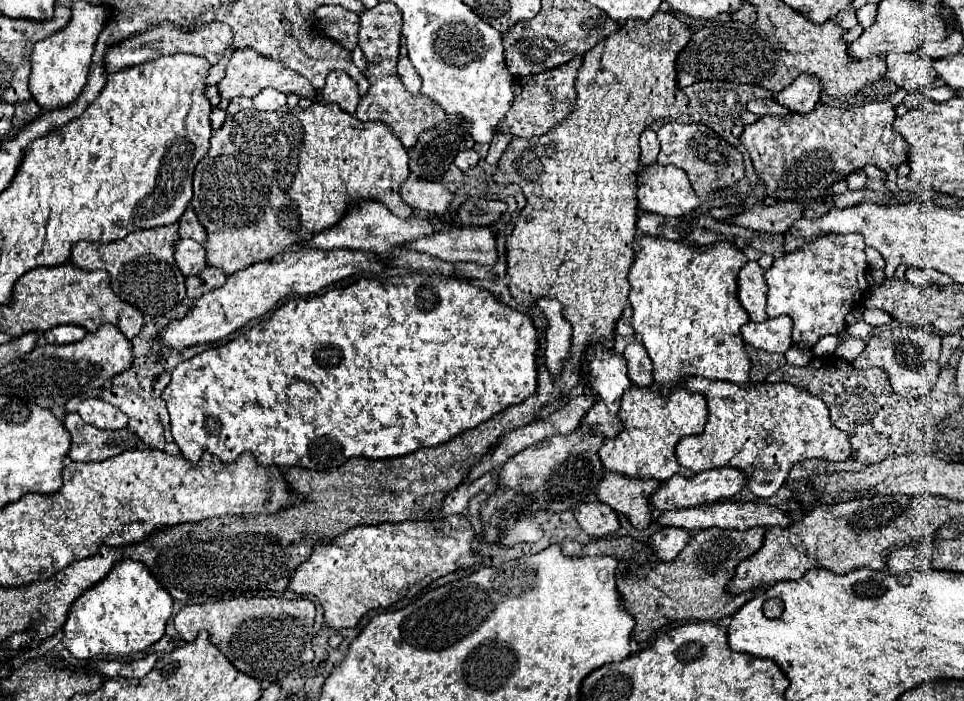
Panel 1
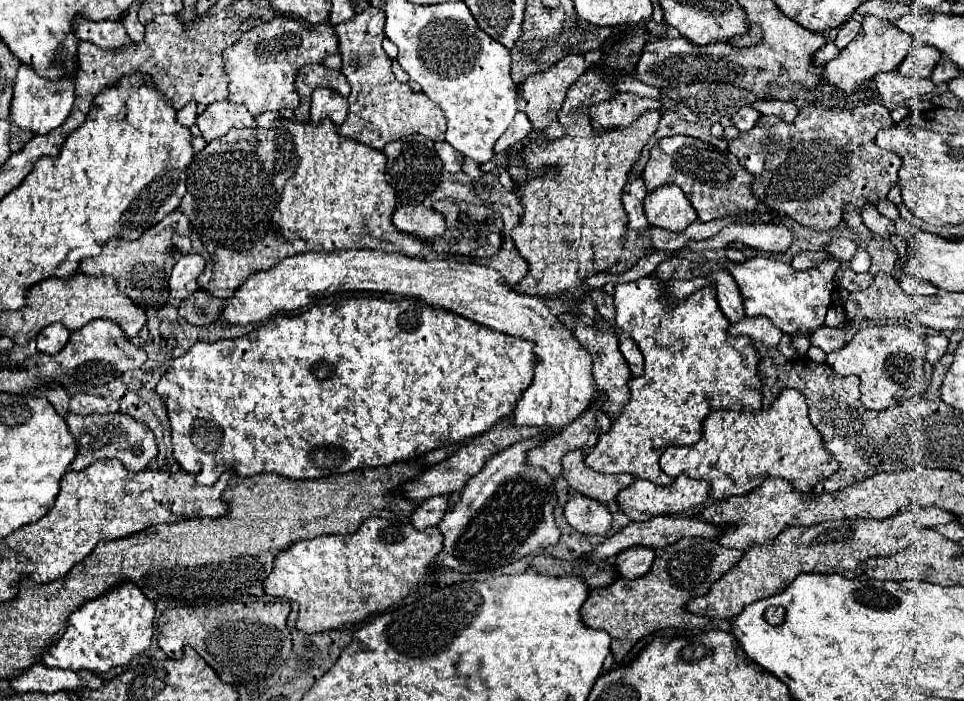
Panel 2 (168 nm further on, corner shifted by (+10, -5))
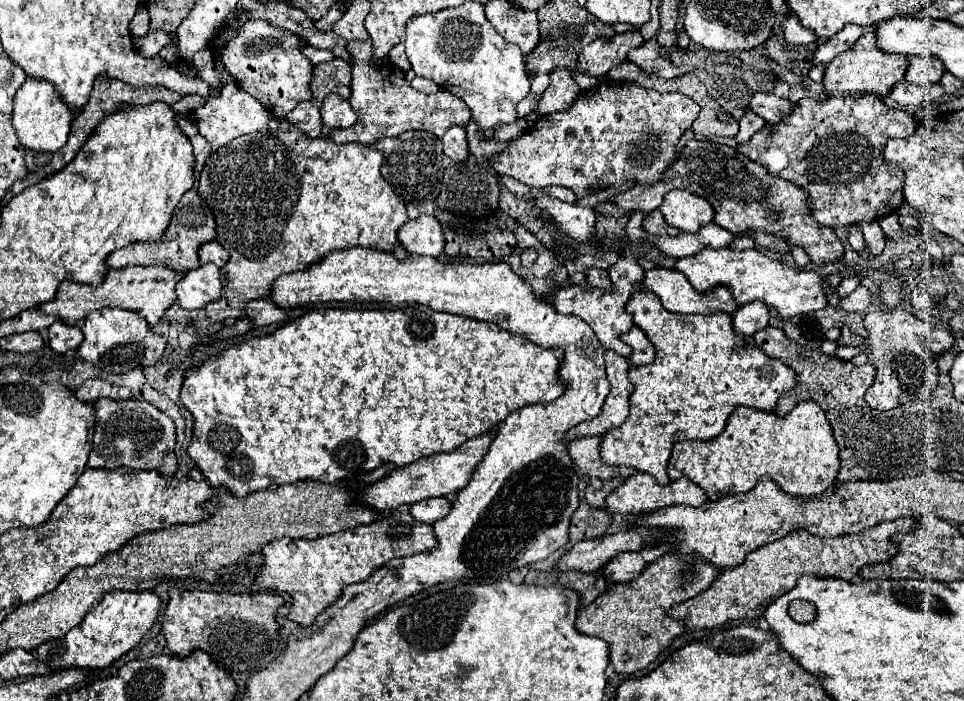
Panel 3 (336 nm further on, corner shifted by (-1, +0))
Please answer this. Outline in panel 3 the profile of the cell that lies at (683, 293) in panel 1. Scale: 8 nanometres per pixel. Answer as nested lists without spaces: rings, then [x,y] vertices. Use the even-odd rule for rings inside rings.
[[[635,292],[627,302],[627,310],[633,316],[633,324],[639,326],[655,346],[655,360],[651,364],[629,370],[629,380],[635,386],[635,392],[629,398],[631,410],[627,420],[619,428],[609,430],[603,436],[601,458],[607,464],[623,464],[641,472],[649,472],[659,484],[667,486],[667,464],[677,436],[679,440],[711,440],[723,432],[729,414],[737,406],[751,406],[757,410],[775,412],[777,398],[797,384],[797,376],[791,368],[763,354],[763,350],[755,346],[753,338],[735,334],[731,326],[731,316],[725,312],[719,312],[715,316],[673,314],[661,306],[659,298],[653,292]]]

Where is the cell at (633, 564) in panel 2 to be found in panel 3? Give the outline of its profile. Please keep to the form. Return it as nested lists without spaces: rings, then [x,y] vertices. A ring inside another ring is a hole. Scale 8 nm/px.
[[[623,552],[615,556],[601,572],[607,582],[629,582],[631,578],[641,574],[645,566],[647,564],[639,552],[627,552],[627,554]]]

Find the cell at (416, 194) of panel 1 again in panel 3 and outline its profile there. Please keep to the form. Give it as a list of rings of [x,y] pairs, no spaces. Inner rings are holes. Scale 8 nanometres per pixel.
[[[433,214],[419,216],[417,220],[403,224],[403,228],[399,228],[397,240],[407,250],[407,254],[423,254],[433,258],[437,258],[445,246],[443,228]]]

